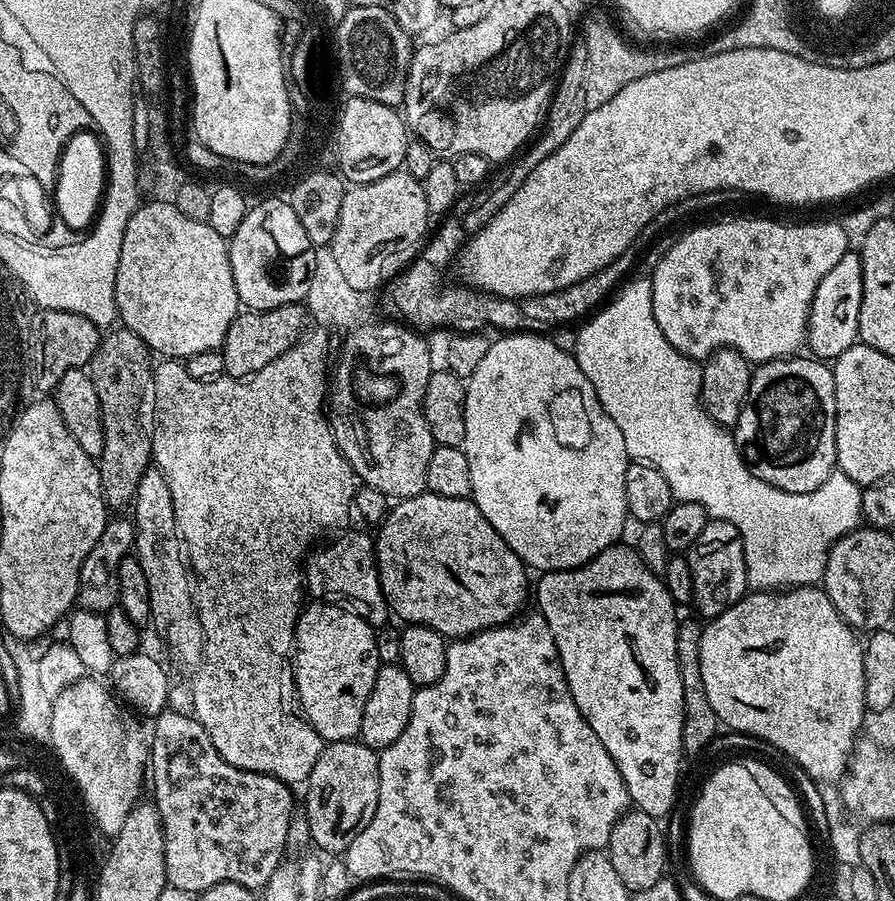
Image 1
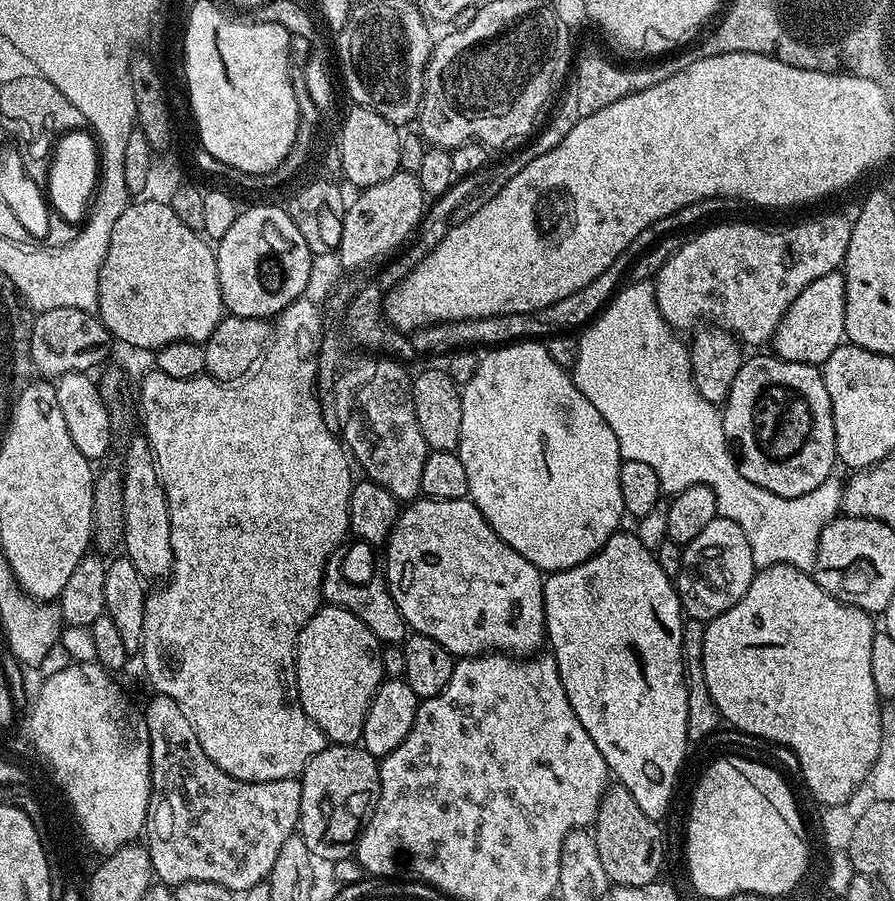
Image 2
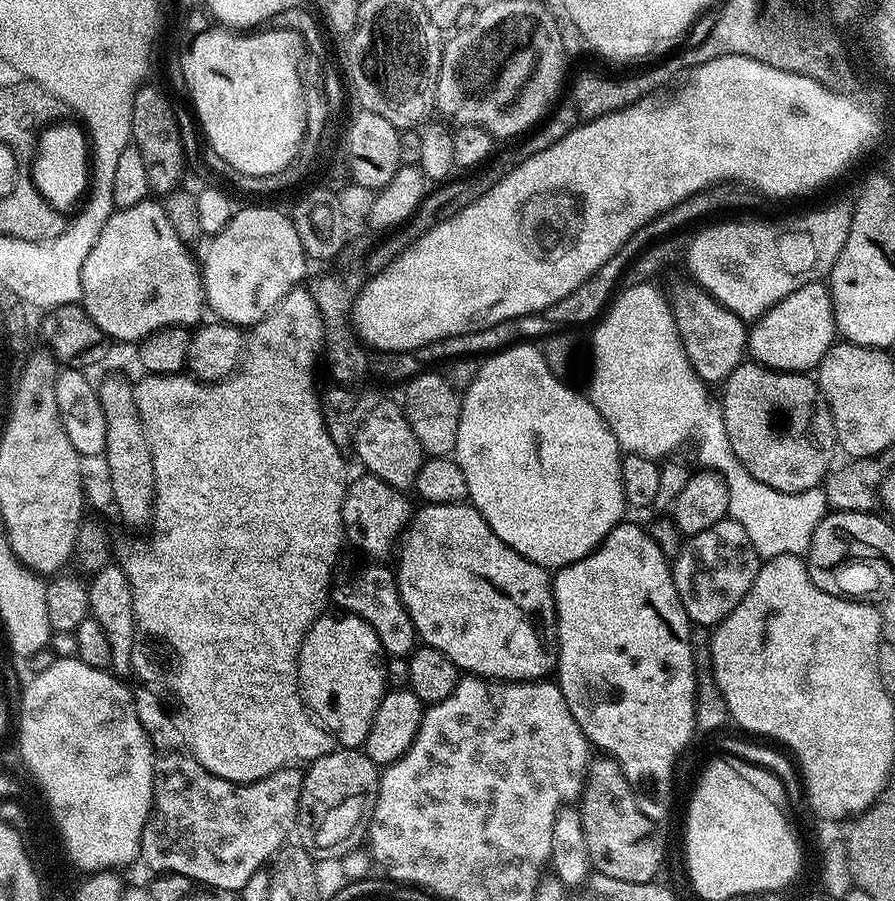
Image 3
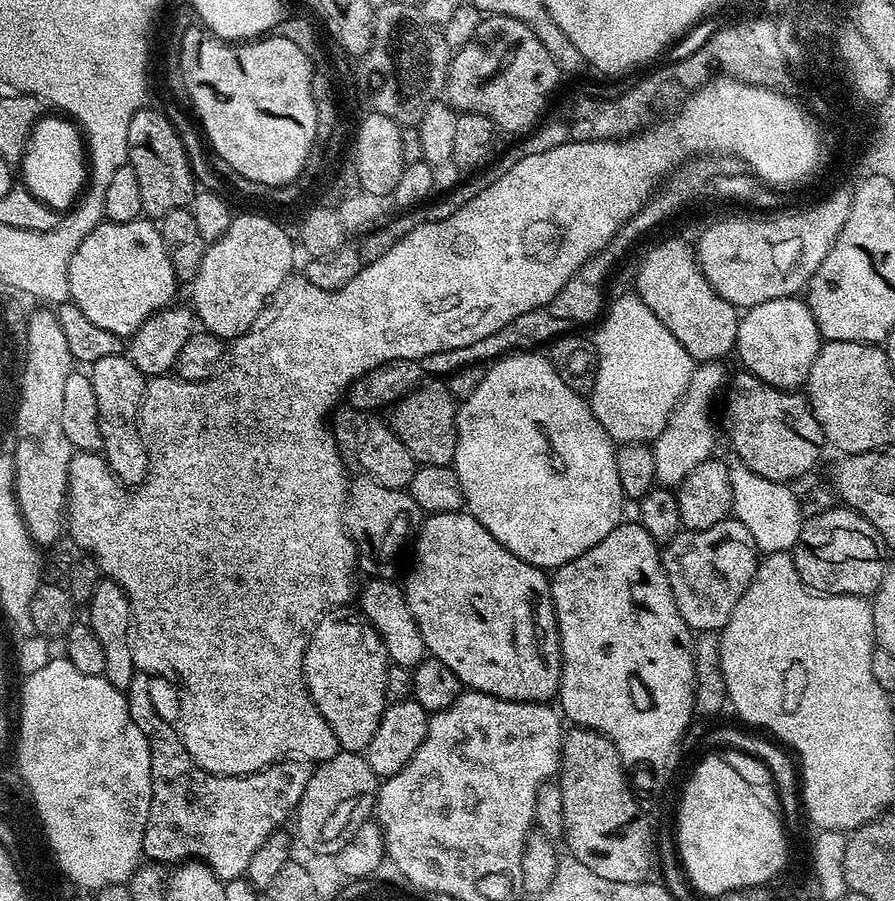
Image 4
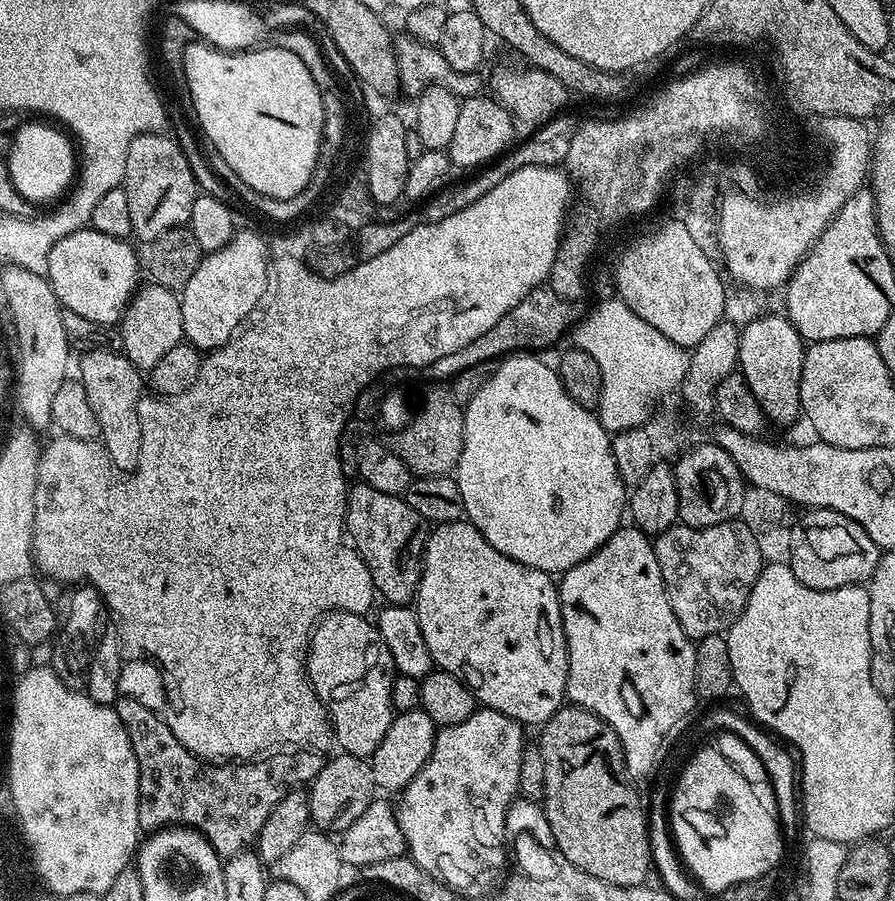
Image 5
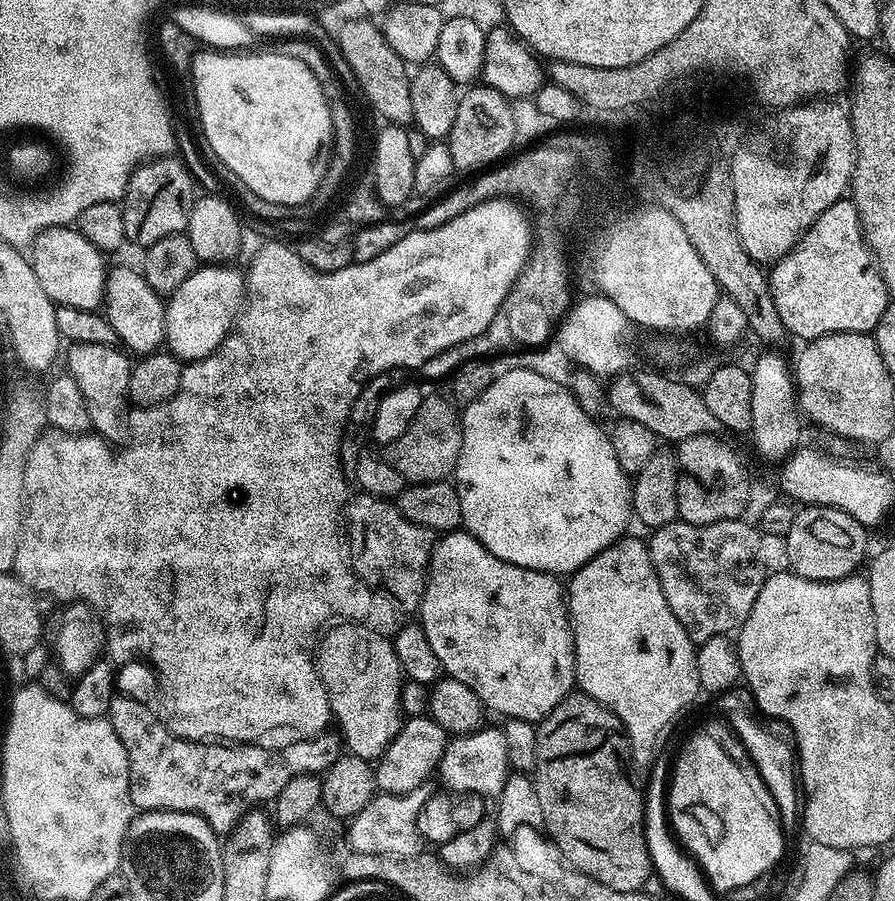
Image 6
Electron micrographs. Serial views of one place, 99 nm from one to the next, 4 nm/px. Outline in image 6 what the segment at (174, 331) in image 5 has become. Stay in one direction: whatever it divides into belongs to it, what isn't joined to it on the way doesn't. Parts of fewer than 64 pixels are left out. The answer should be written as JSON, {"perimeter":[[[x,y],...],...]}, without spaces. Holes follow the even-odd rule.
{"perimeter":[[[109,267],[107,269],[102,312],[108,317],[110,326],[114,326],[117,341],[129,353],[147,354],[155,352],[165,343],[164,305],[165,301],[160,293],[153,290],[146,282],[143,271],[136,269],[135,272],[132,268]]]}

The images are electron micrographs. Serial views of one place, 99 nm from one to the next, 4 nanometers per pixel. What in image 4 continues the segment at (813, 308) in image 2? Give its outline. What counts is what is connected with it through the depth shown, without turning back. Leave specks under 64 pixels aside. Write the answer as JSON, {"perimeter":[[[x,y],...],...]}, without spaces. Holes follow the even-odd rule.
{"perimeter":[[[796,296],[774,298],[770,302],[762,302],[758,306],[747,309],[740,316],[740,325],[736,335],[735,355],[740,355],[740,360],[747,371],[754,373],[759,380],[775,388],[796,390],[807,381],[810,366],[814,366],[814,358],[820,352],[822,337],[816,319],[807,303]]]}

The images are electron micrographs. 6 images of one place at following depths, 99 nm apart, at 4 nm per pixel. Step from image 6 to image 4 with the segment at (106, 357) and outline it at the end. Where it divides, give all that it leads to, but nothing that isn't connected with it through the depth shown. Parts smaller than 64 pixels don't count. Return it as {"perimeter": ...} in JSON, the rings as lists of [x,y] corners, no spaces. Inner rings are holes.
{"perimeter":[[[121,354],[114,358],[98,358],[90,366],[94,395],[98,402],[98,418],[102,426],[102,442],[104,447],[102,455],[108,462],[108,469],[116,475],[116,479],[125,486],[139,486],[148,476],[148,451],[144,445],[144,439],[140,433],[140,399],[144,397],[146,377],[134,366],[127,355]]]}

